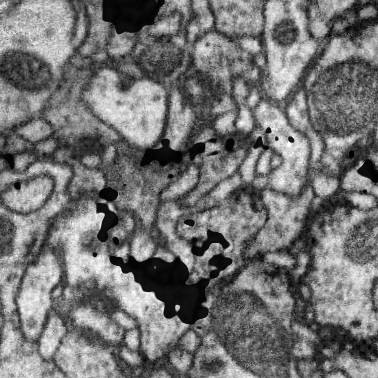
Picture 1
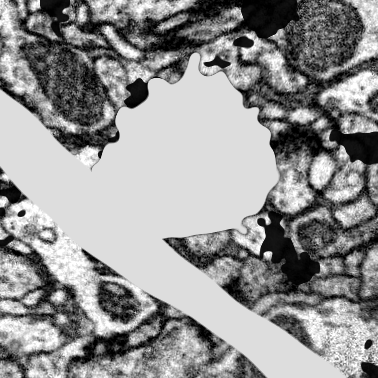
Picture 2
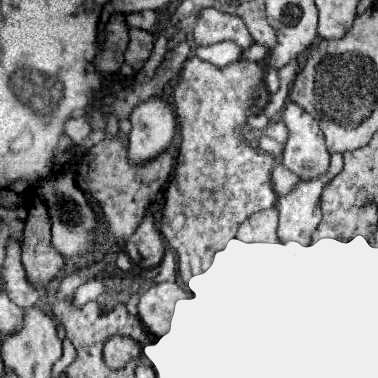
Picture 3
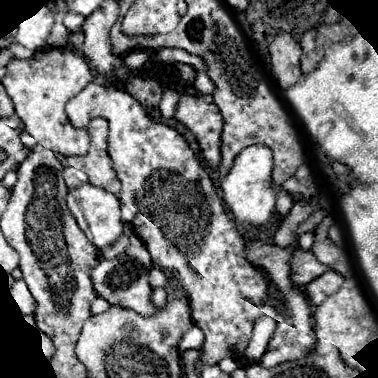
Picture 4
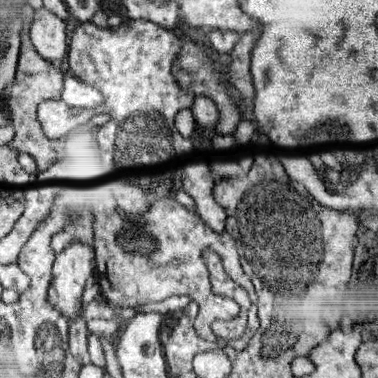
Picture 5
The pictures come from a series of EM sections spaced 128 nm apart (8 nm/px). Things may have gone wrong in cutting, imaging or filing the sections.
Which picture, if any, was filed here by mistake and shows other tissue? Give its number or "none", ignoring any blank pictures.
none

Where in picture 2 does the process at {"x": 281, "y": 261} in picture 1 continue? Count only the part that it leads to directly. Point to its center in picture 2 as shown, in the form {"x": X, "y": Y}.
{"x": 123, "y": 47}

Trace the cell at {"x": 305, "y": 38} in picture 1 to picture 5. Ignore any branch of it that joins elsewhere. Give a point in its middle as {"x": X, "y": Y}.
{"x": 81, "y": 1}

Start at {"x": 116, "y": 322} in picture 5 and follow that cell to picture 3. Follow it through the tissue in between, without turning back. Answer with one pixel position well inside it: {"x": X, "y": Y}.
{"x": 219, "y": 181}

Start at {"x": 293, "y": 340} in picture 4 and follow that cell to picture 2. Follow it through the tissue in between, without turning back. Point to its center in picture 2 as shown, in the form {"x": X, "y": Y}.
{"x": 347, "y": 181}

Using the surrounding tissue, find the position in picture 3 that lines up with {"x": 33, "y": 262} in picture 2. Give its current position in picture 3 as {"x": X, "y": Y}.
{"x": 114, "y": 318}

